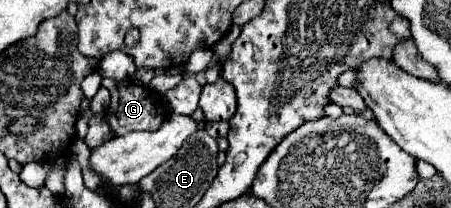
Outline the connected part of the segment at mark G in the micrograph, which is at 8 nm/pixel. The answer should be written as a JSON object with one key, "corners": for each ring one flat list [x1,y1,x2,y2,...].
{"corners":[[102,78,102,86,110,90,110,108,106,112,114,134,132,130,158,130,166,118,166,106,156,90,138,86,132,80,116,82]]}

